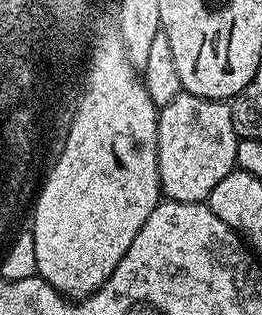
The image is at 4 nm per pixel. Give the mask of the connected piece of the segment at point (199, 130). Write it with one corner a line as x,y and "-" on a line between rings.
184,91
175,95
171,103
160,106
157,119
157,158
162,194
170,201
204,202
211,195
211,191
215,191
215,186
233,172
237,163
235,147
238,140
233,126
232,104
203,99
199,95
191,95

